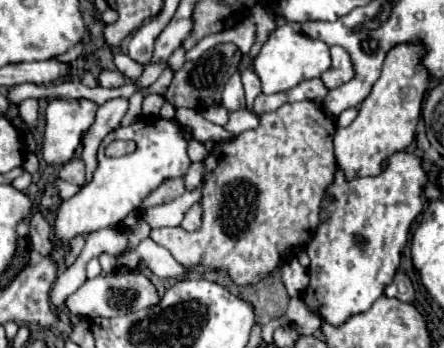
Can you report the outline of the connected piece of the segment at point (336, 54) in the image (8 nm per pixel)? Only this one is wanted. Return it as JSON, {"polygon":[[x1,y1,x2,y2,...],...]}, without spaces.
{"polygon":[[331,46,331,58,333,58,331,68,321,74,321,80,323,80,327,90,339,88,341,84,349,82,355,76,355,68,353,68,351,56,349,56,349,52,345,52,345,48]]}

